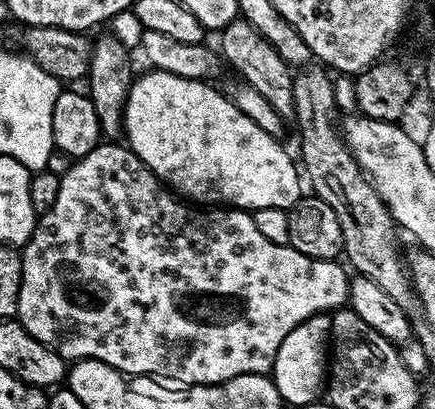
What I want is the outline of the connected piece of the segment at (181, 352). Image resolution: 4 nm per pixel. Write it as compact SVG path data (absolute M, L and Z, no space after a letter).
M103 141L99 146L94 147L88 155L82 155L81 158L72 162L69 170L64 175L59 176L61 181L61 189L57 189L57 201L53 201L53 209L49 209L45 214L38 216L35 231L31 235L31 239L22 248L23 253L23 280L21 281L21 293L19 294L19 314L18 322L23 324L30 335L37 341L41 341L45 346L57 352L64 361L78 361L80 359L96 359L105 365L109 365L113 369L123 372L125 375L150 375L158 377L163 381L174 381L179 385L198 385L201 383L224 383L233 377L241 377L242 375L267 375L275 366L275 358L277 357L277 349L281 349L281 341L285 341L285 337L289 333L293 333L293 329L297 329L297 325L301 325L301 321L305 321L309 317L320 313L330 313L346 304L349 299L349 275L343 272L344 264L333 259L314 259L313 257L305 257L305 253L297 253L297 249L293 249L285 243L274 243L269 241L269 237L264 237L257 229L254 214L248 213L242 209L228 209L222 205L211 205L204 209L199 205L192 205L190 202L184 201L182 198L176 197L164 184L153 174L149 168L140 161L135 154L131 152L131 148L119 141Z

